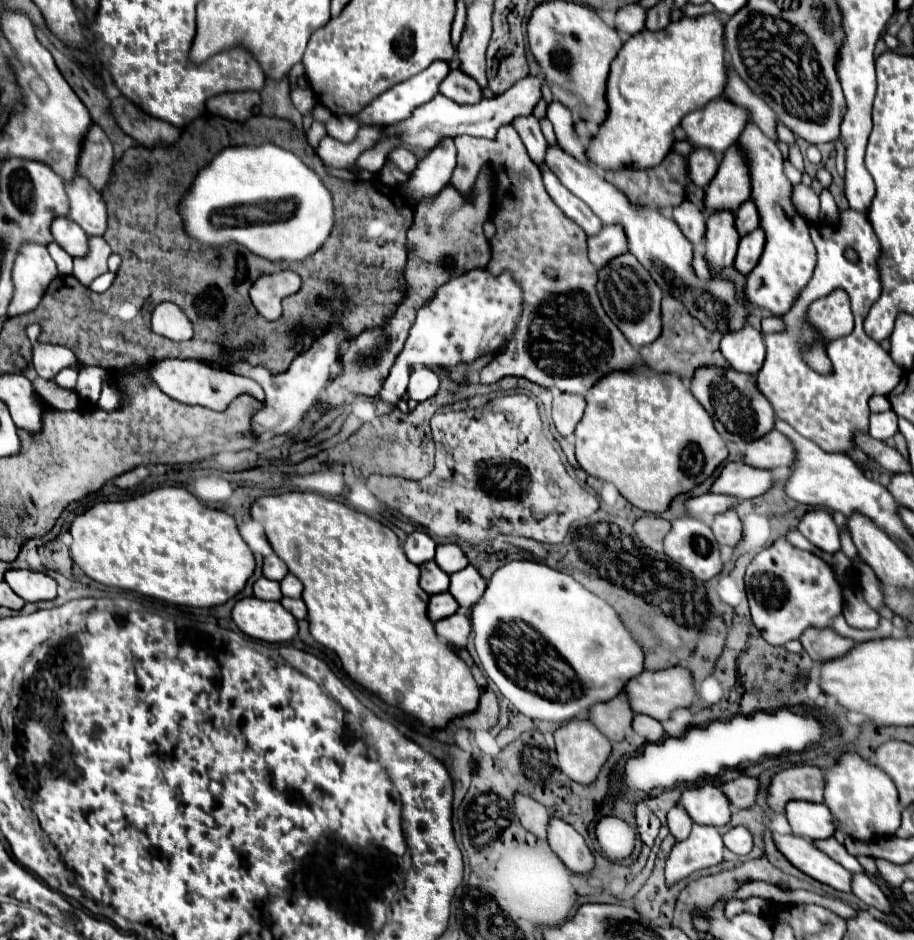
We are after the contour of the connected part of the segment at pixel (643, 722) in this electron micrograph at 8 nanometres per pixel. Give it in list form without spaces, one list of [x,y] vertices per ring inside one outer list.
[[[636,715],[632,727],[634,727],[634,731],[636,731],[638,735],[642,735],[648,743],[658,743],[658,741],[662,741],[664,735],[666,735],[662,723],[656,721],[656,719],[652,719],[652,717],[648,717],[648,715]]]

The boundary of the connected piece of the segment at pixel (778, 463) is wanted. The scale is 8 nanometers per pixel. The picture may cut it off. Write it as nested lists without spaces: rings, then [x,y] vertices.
[[[776,429],[766,433],[764,437],[750,441],[744,453],[744,463],[756,469],[772,469],[772,467],[790,467],[792,465],[792,443]]]

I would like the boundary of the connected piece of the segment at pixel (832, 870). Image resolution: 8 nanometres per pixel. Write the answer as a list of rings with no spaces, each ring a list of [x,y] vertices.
[[[774,833],[774,843],[786,855],[786,859],[806,875],[838,891],[852,891],[852,873],[840,863],[832,861],[826,853],[820,853],[820,849],[816,849],[814,843],[810,843],[808,839],[802,839],[798,835]]]

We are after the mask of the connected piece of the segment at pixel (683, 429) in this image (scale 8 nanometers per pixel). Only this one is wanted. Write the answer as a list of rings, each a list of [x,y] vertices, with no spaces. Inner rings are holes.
[[[644,363],[632,369],[616,369],[596,381],[584,399],[586,411],[574,431],[580,467],[598,479],[614,483],[618,491],[642,511],[662,513],[674,495],[700,485],[728,455],[726,443],[714,429],[712,417],[676,373],[652,373]]]

